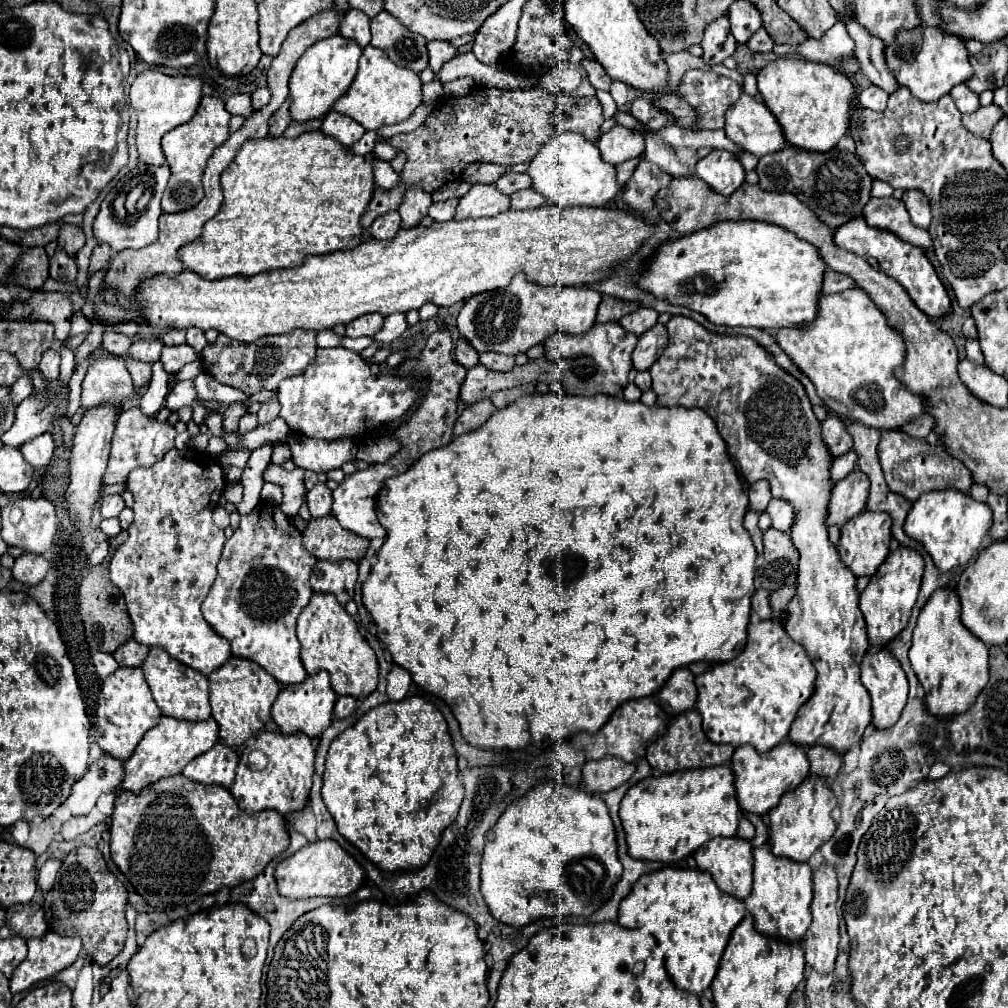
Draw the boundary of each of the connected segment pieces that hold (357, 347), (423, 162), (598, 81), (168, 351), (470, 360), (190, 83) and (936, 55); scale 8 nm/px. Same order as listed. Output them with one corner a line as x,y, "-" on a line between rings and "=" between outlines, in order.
344,336
344,338
342,338
342,346
344,346
344,348
358,353
362,352
362,350
368,348
373,343
374,340
372,340
371,337
348,338
348,336
=
474,86
474,90
466,96
444,98
438,104
438,110
426,118
422,128
414,130
412,134
392,136
392,144
408,156
408,162
400,174
400,184
396,188
376,188
368,212
362,218
362,226
370,228
376,216
388,210
398,210
402,192
410,186
420,186
424,192
434,192
446,182
460,180
460,172
464,172
464,168
472,162
514,166
532,160
538,148
560,132
578,132
588,140
596,140
600,136
602,122
602,106
596,96
576,100
566,94
554,96
540,86
532,86
526,90
=
584,60
582,62
586,72
588,72
588,78
592,82
592,86
596,86
596,90
610,90
610,82
612,78
606,74
606,70
602,68
602,64
598,60
=
182,344
182,346
164,346
160,362
162,362
164,370
172,376
172,374
176,374
182,366
186,366
188,362
192,362
192,360
196,360
196,358
198,358
198,354
192,352
192,348
188,348
188,344
=
458,340
456,362
460,362
464,368
474,368
478,364
478,352
472,346
468,346
466,340
=
146,70
136,76
130,86
130,104
138,112
136,146
140,160
144,164
162,166
166,160
162,156
160,140
172,128
188,122
202,100
202,80
196,76
166,76
158,70
=
912,28
896,34
896,44
888,44
884,50
888,70
894,74
898,84
906,86
916,98
930,102
948,94
952,86
966,82
972,76
968,62
968,50
956,36
936,36
936,28

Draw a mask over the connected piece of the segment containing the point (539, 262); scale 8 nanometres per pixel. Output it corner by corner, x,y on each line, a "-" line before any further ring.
548,204
536,210
508,210
492,218
470,218
470,220
450,220
450,222
434,222
426,228
414,226
408,230
400,230
398,236
390,242
366,240
358,248
340,250
324,256
308,256
308,260
300,268
284,268
272,270
266,274
258,274
254,278
218,278
206,280
192,270
182,270
178,276
156,274
142,280
132,298
122,296
120,290
108,286
104,292
104,300
108,304
118,304
124,310
130,310
134,304
140,308
142,320
156,328
182,328
188,330
192,326
200,330
218,330
228,338
240,342
254,342
262,336
272,334
288,334
296,328
302,330
328,330
336,324
348,324
362,314
382,314
390,316
394,312
418,310
422,304
430,302
436,306
452,306
460,300
468,300
480,292
498,290
510,284
516,272
524,272
528,282
534,284
564,284
564,286
580,286
602,280
610,274
610,266
614,262
624,260
634,254
640,244
654,232
654,226
646,224
638,214
616,210
616,208
562,208

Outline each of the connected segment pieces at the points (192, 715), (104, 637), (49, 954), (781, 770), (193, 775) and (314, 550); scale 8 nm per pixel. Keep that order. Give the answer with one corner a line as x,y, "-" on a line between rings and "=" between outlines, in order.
150,648
148,660
144,662
144,676
154,694
154,700
164,716
172,716
176,720
208,720
208,680
204,674
172,660
164,648
=
106,558
102,564
88,568
88,574
84,576
78,592
80,600
80,616
84,622
84,632
86,632
86,642
92,652
108,652
112,654
120,644
132,640
134,634
134,624
126,612
124,596
122,592
112,584
110,572
108,572
108,562
=
46,932
40,938
28,938
28,956
14,970
10,990
22,992
40,980
48,980
60,970
72,966
82,954
82,940
78,936
60,936
=
782,742
764,754
758,754
756,750
744,750
744,746
738,746
732,756
732,772
736,778
734,782
736,800
742,812
750,812
758,816
770,812
786,792
800,786
810,774
806,752
792,742
=
216,742
208,752
194,758
184,768
182,774
204,786
216,784
230,788
234,782
236,766
238,766
238,754
232,748
228,748
224,742
=
332,514
326,516
326,518
310,520
302,536
304,536
304,548
312,556
316,556
318,560
356,560
358,562
358,560
364,558
364,554
368,550
368,544
370,544
368,538
362,538
362,536
342,528

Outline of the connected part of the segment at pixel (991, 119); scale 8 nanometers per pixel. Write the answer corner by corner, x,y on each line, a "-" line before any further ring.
994,104
986,106
986,108
978,108
972,114
964,114
962,116
962,124
968,132
972,132
974,136
980,138
988,138
992,132
992,126
996,124
996,120
1000,120
1004,114
1000,112
1000,108
996,108

